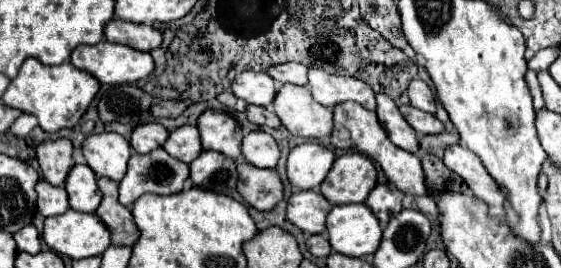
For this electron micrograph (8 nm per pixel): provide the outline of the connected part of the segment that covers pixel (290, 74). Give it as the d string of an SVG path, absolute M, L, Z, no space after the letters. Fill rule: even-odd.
M283 63L275 65L267 71L279 83L293 83L293 85L307 85L307 67L301 63Z

